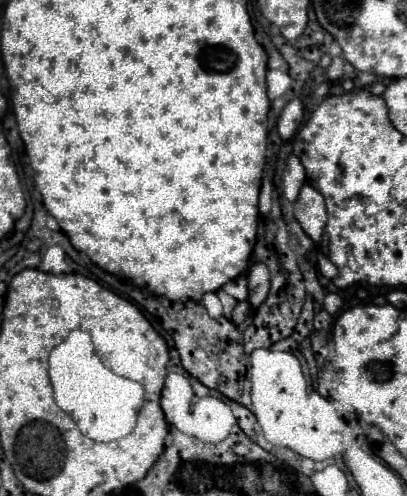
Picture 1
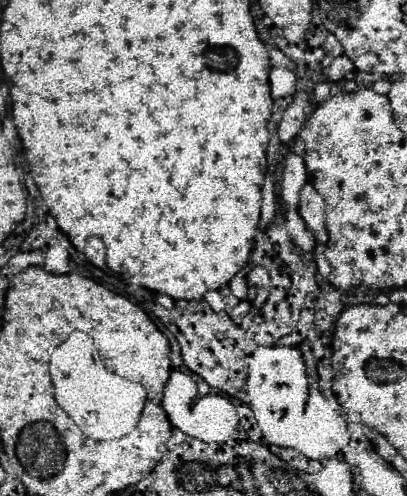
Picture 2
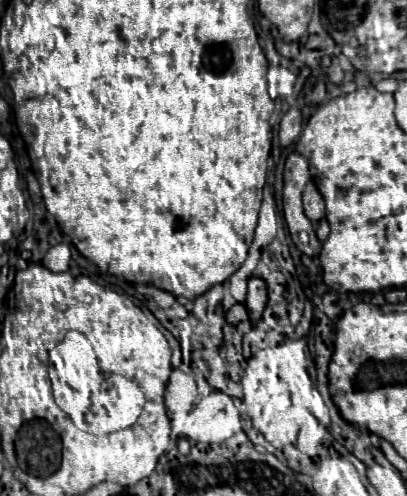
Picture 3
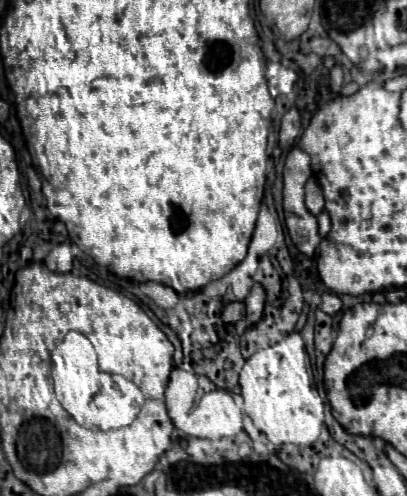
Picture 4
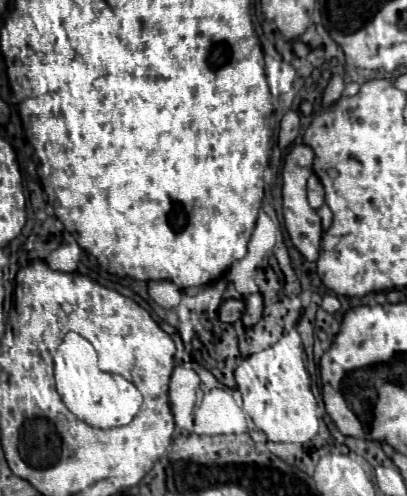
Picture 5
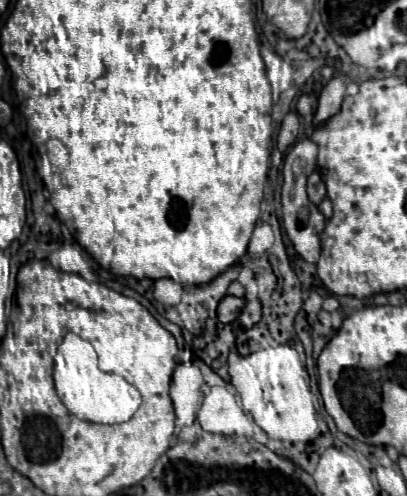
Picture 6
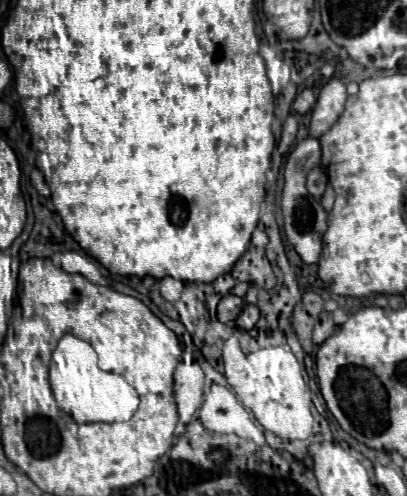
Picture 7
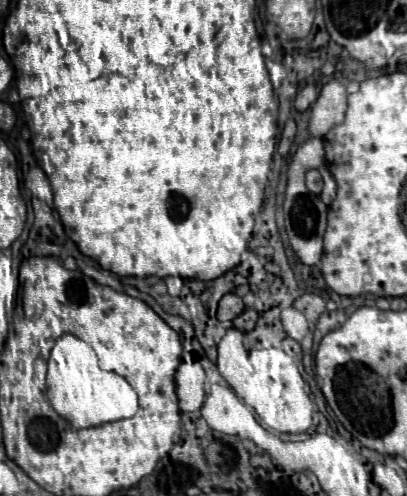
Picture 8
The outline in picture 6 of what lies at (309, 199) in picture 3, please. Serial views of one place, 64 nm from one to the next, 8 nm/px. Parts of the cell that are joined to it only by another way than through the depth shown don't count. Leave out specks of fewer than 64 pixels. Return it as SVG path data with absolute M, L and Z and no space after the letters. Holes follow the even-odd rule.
M312 172L308 176L308 198L314 202L314 204L320 204L324 198L326 198L326 186L320 178L318 172Z

